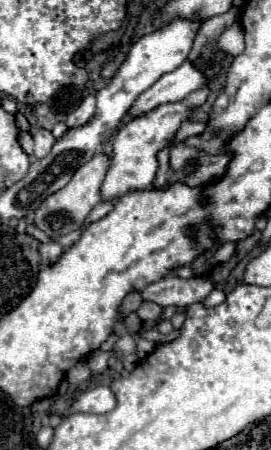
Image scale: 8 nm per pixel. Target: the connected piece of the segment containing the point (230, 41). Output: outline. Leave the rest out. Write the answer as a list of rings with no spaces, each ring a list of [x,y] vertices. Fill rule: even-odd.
[[[233,23],[231,27],[225,29],[225,33],[219,37],[217,41],[217,47],[227,53],[227,55],[239,55],[243,53],[243,31],[241,31],[241,25],[239,23]]]

